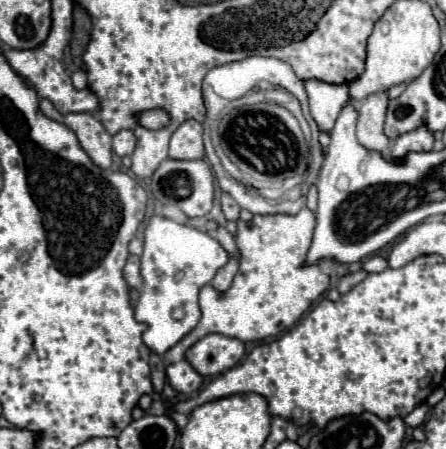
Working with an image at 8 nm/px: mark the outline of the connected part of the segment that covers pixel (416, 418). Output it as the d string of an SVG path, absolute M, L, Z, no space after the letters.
M419 404L419 406L417 406L413 412L409 412L403 420L405 420L409 426L417 428L417 426L421 426L421 424L423 424L427 410L429 410L429 406L427 406L427 404Z

